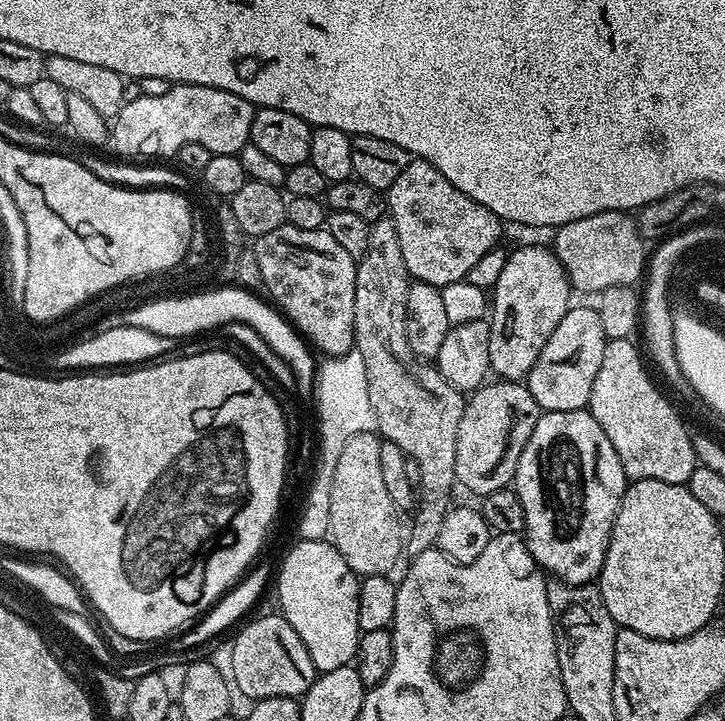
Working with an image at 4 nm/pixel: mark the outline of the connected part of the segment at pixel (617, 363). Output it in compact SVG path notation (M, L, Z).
M631 339L608 340L605 343L602 366L598 366L598 378L594 378L588 408L598 422L598 426L606 430L606 438L610 438L610 446L614 446L622 462L624 475L629 481L657 480L658 482L687 485L690 474L694 474L694 470L698 467L692 436L687 426L684 425L683 418L676 413L675 406L656 389L657 381L655 379L652 381L648 377L649 369L642 359L641 349L637 345L636 349L632 343Z

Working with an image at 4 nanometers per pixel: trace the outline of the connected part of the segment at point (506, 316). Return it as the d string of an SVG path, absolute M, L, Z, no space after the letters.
M528 244L525 248L512 248L508 253L506 267L498 277L495 288L490 292L490 362L489 369L502 380L523 381L528 372L538 362L538 354L546 346L550 334L562 322L568 312L570 285L568 277L564 275L564 268L558 262L555 251L551 247L539 248L536 244Z

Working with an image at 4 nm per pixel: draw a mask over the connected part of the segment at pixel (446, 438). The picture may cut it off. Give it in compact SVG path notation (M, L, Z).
M390 218L371 221L372 245L356 266L356 285L354 286L354 338L355 351L362 354L366 366L366 382L370 390L370 406L374 406L374 418L381 437L402 449L405 457L414 465L414 472L420 475L420 484L424 487L424 496L419 497L415 505L416 517L412 520L412 529L406 532L406 552L409 557L422 554L436 547L438 534L442 534L442 522L446 518L450 501L448 495L456 484L454 454L458 450L458 422L462 418L465 397L454 386L440 376L440 372L431 363L416 356L408 345L404 334L406 322L406 294L410 277L406 262L402 258L402 246L394 238L396 227Z

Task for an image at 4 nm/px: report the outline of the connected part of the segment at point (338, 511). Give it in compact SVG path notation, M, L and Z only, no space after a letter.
M359 432L342 446L338 466L334 466L334 482L330 486L330 543L346 558L357 577L387 576L402 556L402 528L398 510L390 502L382 479L378 450L381 437L376 432Z

